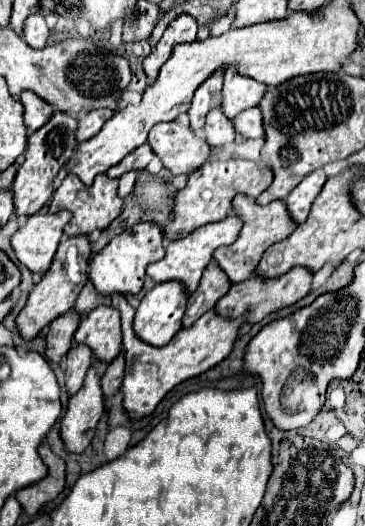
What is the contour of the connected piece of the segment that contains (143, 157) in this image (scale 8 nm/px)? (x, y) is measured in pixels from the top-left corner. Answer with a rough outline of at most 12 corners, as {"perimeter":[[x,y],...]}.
{"perimeter":[[148,143],[140,145],[118,165],[108,169],[108,177],[120,177],[130,169],[144,169],[152,157]]}

